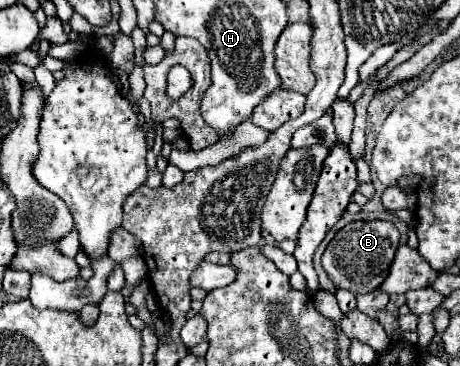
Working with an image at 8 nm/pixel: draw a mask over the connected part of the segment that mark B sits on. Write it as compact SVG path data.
M350 222L330 240L328 248L322 254L322 266L338 288L350 290L352 294L366 294L376 290L384 282L388 268L394 260L398 242L400 232L392 222Z

